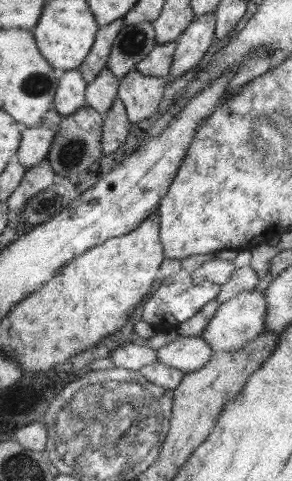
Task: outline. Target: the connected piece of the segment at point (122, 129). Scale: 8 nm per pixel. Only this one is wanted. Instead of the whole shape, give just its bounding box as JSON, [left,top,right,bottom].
[103,100,130,154]

